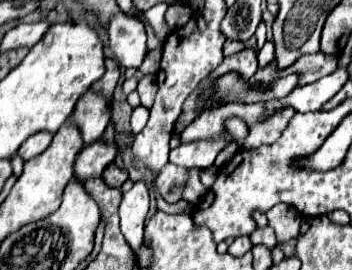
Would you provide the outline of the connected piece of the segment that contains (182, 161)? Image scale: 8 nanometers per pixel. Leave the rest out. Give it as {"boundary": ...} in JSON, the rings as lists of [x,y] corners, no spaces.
{"boundary":[[[226,132],[220,138],[212,138],[212,140],[200,140],[194,144],[180,144],[178,148],[170,150],[170,162],[176,166],[184,166],[184,168],[208,168],[214,164],[216,154],[234,138]]]}

